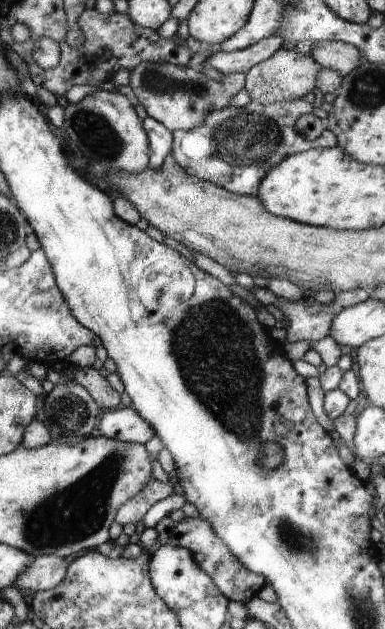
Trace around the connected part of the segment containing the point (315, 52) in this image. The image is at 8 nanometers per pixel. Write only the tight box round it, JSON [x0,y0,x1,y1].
[310,41,363,77]

